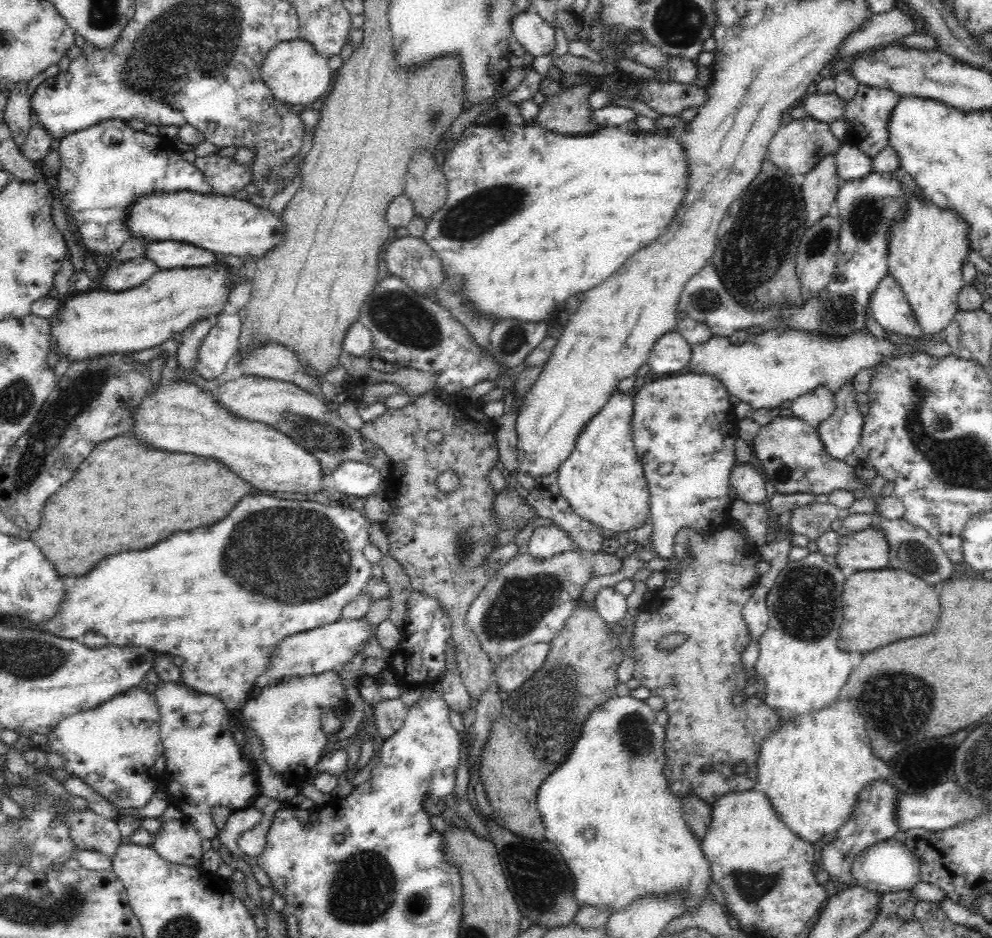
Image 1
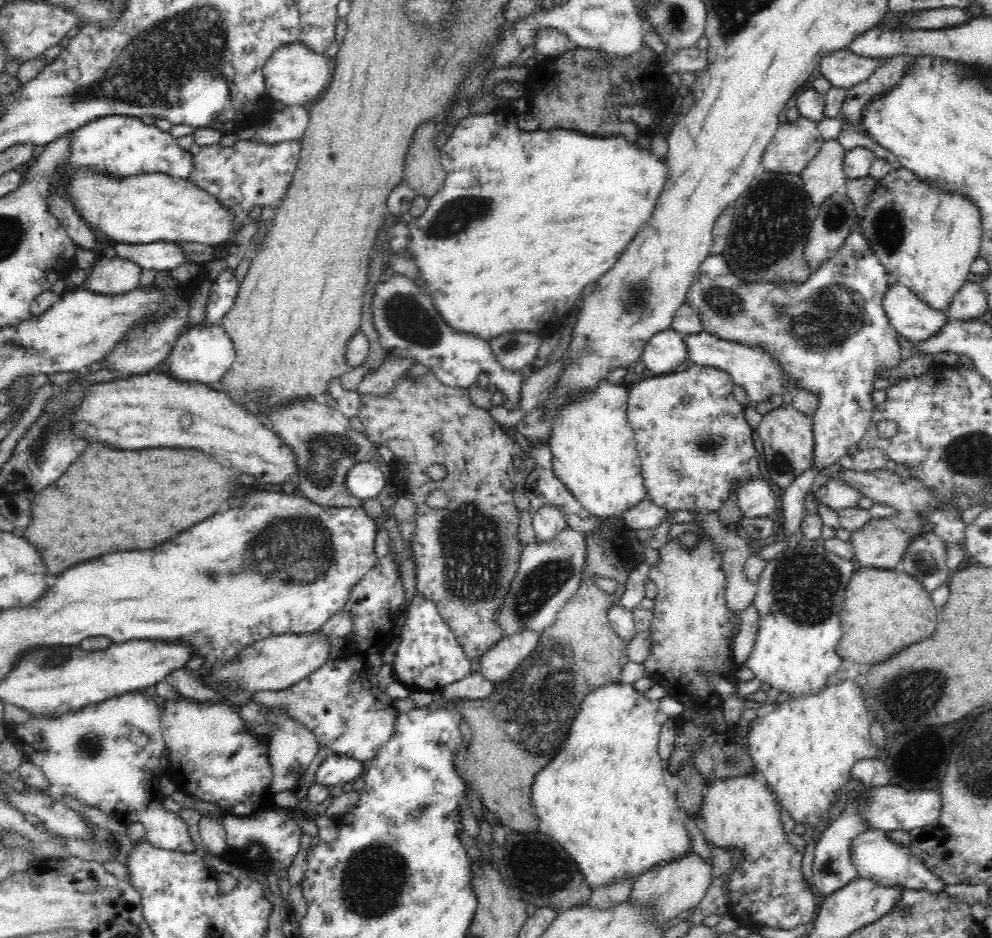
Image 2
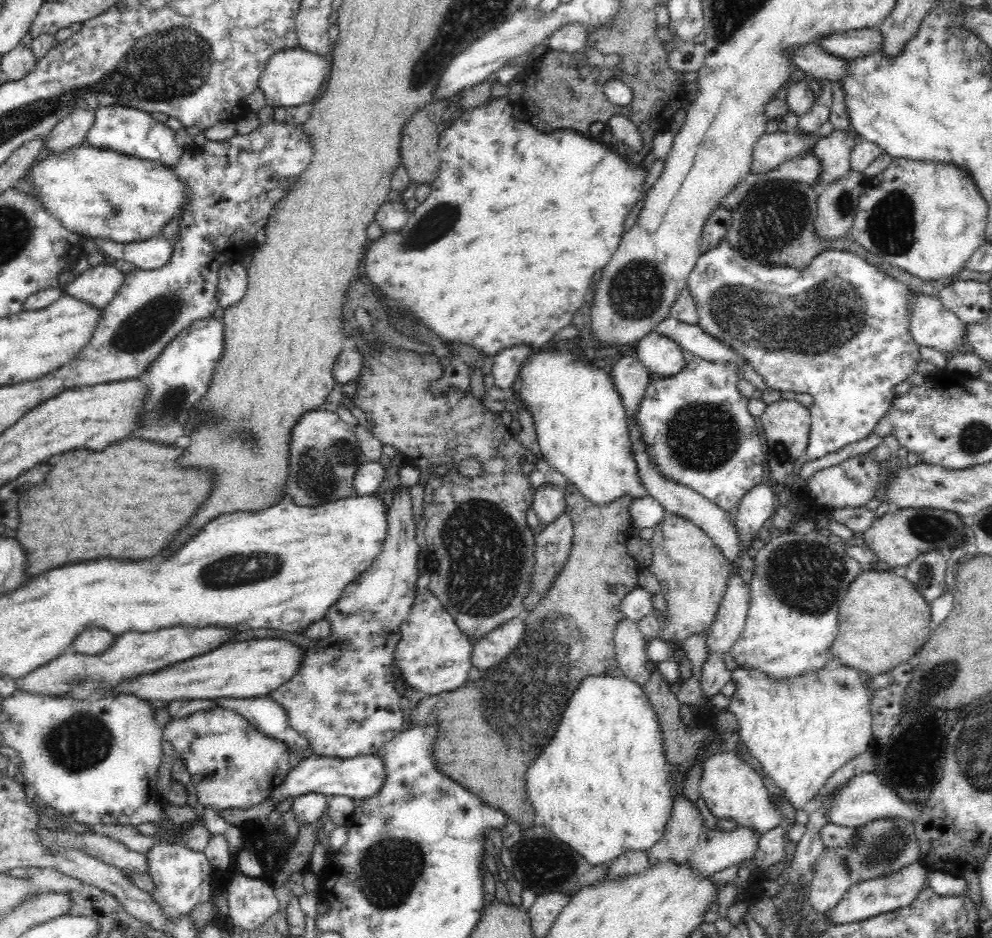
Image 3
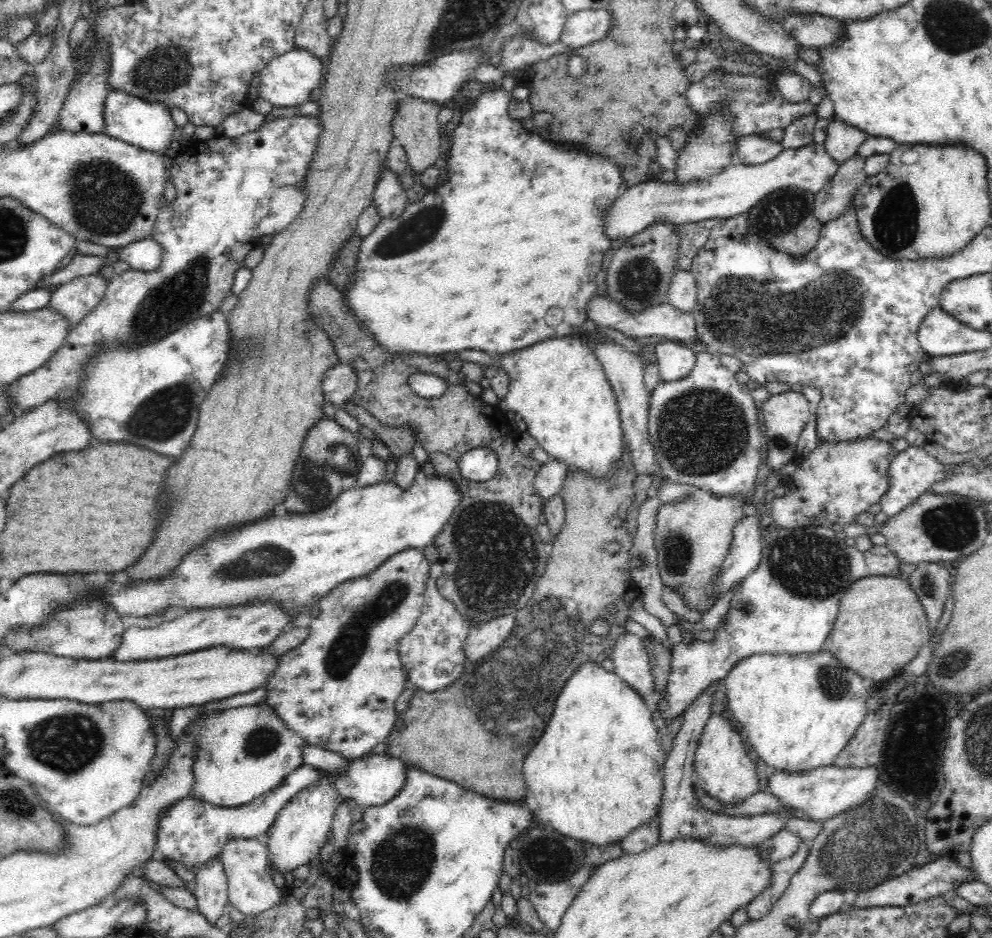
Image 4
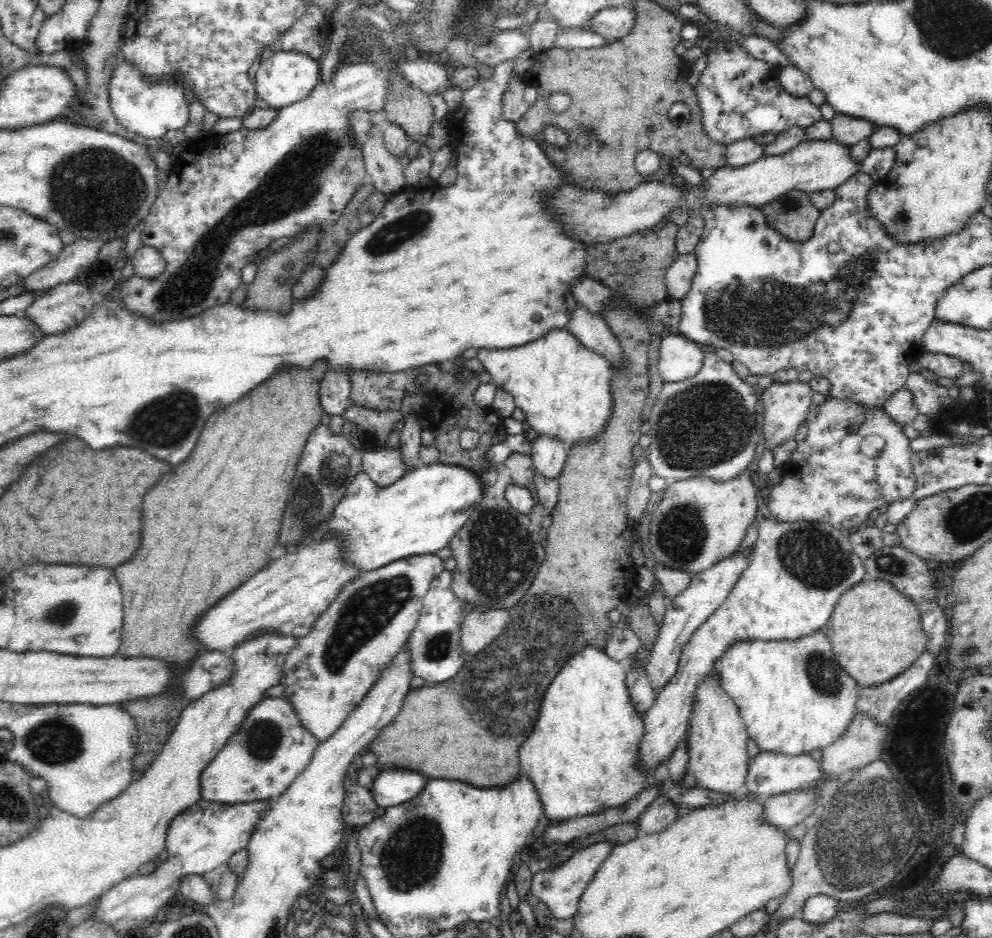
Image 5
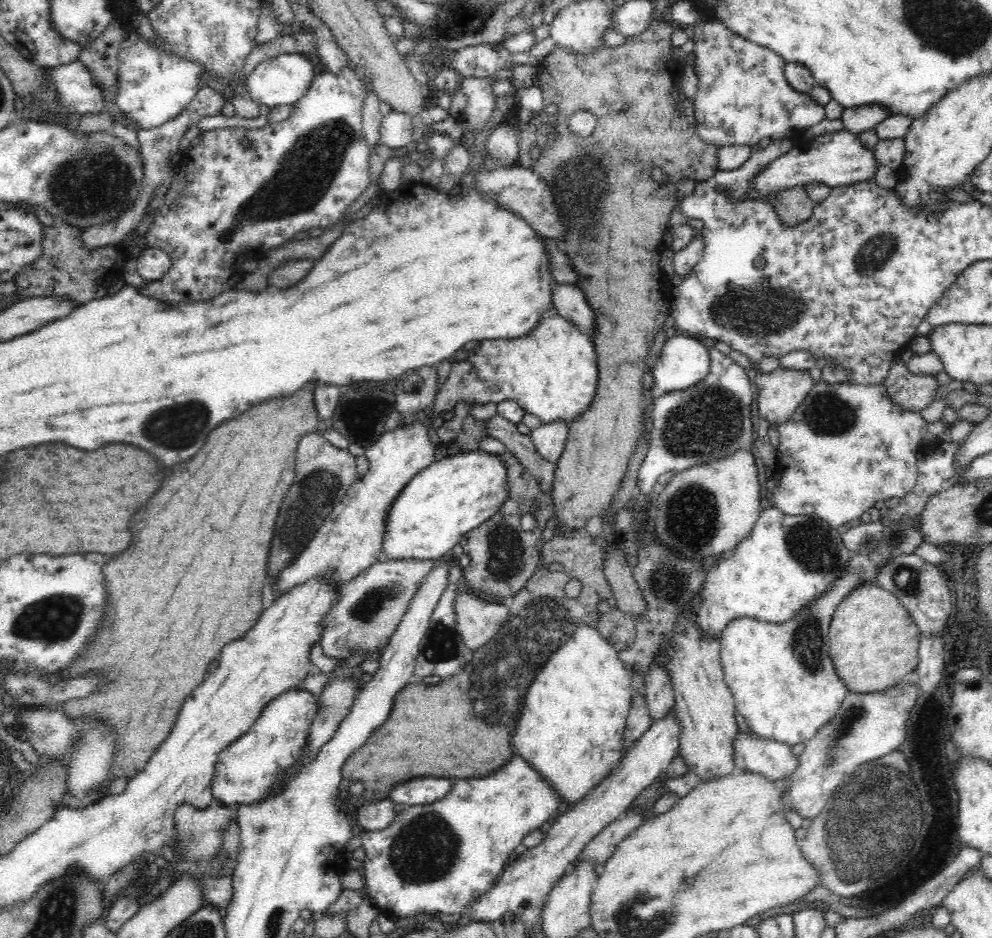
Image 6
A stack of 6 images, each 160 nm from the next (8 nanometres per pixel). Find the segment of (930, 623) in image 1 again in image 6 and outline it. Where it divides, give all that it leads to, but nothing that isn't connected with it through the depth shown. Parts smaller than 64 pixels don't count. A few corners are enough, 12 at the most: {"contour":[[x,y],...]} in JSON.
{"contour":[[863,582],[836,606],[830,657],[849,693],[900,685],[920,634],[893,592]]}

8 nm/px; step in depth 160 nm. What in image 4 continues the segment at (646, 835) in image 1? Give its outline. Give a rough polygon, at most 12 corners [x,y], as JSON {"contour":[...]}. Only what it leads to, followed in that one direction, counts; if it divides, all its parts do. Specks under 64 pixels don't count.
{"contour":[[582,664],[524,762],[536,818],[596,849],[656,821],[649,701]]}

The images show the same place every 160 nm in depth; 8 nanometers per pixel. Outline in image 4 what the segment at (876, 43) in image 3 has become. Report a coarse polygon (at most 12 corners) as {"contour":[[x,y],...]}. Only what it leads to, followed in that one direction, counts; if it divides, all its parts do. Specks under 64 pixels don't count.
{"contour":[[788,15],[781,27],[820,50],[845,39],[832,17]]}

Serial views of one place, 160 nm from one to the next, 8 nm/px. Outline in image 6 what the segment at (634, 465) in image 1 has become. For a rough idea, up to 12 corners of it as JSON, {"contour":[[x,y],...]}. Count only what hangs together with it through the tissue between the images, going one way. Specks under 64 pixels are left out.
{"contour":[[556,313],[484,340],[432,402],[509,398],[570,426],[594,402],[593,340]]}

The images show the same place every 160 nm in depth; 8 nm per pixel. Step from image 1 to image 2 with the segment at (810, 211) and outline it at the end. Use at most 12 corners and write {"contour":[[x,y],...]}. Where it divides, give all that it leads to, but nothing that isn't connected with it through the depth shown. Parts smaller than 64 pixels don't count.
{"contour":[[838,139],[822,148],[801,173],[817,209],[847,182]]}

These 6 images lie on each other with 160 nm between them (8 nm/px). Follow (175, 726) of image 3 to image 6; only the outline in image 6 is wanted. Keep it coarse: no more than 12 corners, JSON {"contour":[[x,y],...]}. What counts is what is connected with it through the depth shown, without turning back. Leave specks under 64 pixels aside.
{"contour":[[290,690],[219,752],[211,796],[278,794],[304,764],[317,699]]}

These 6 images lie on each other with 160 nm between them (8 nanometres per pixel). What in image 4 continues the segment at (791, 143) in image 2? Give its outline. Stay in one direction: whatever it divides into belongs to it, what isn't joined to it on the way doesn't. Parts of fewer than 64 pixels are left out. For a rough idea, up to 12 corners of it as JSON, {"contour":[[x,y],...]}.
{"contour":[[748,135],[737,142],[736,161],[759,165],[784,150],[770,136]]}

